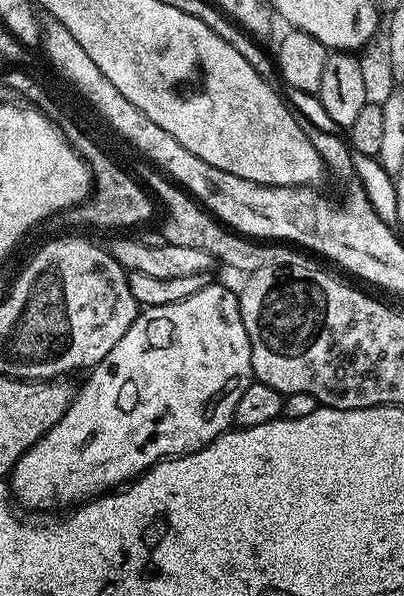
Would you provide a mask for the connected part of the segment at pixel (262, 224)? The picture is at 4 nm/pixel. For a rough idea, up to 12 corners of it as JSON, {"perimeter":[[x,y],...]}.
{"perimeter":[[70,30],[42,49],[92,108],[221,224],[261,242],[360,256],[380,215],[345,137],[309,127],[340,183],[226,174],[122,98]]}

